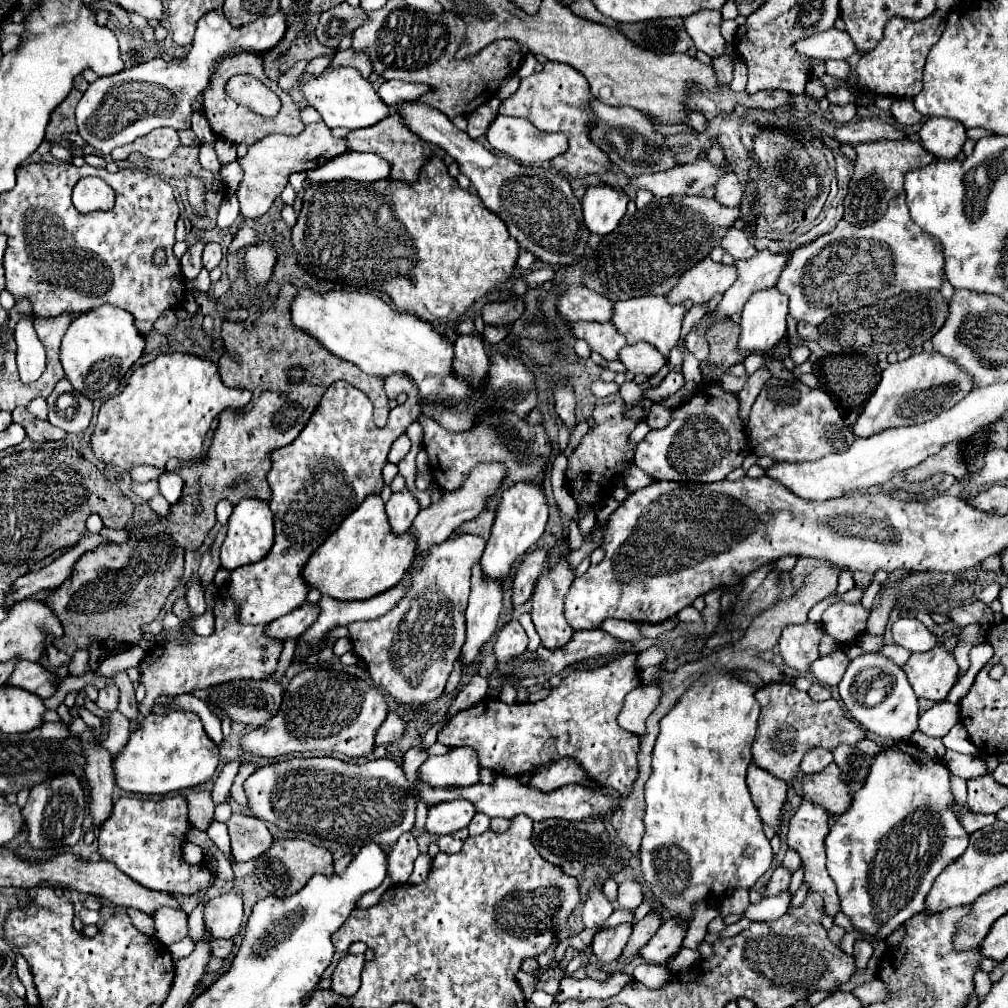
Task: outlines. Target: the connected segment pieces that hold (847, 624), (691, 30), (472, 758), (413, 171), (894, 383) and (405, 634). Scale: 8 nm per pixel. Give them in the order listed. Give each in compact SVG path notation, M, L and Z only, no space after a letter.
M837 601L823 613L821 625L825 633L831 635L835 641L839 641L841 645L849 645L863 635L867 615L869 611L863 609L861 603Z
M699 11L685 19L685 29L691 35L695 47L709 57L721 57L725 53L727 41L721 37L720 25L719 11Z
M453 747L441 757L429 757L419 767L421 779L435 787L469 787L479 781L477 751L469 747Z
M391 113L385 121L379 121L379 125L347 133L345 141L347 141L349 151L369 151L369 153L375 153L381 159L389 161L391 171L389 171L387 179L391 179L391 181L413 183L413 181L417 181L417 177L421 173L421 167L425 165L425 155L423 155L421 139L403 123L401 115L397 115L397 113Z
M935 351L911 355L905 361L897 361L889 365L881 373L881 381L875 393L867 399L867 403L863 405L863 411L859 413L853 425L853 435L871 437L875 433L881 433L881 429L931 421L933 417L937 417L937 413L943 413L945 409L951 409L953 405L957 405L957 401L961 401L973 387L975 387L973 379L969 379L947 357Z
M475 535L447 539L441 545L435 545L433 549L429 549L429 557L421 561L421 569L413 573L413 585L407 595L387 615L373 621L359 621L349 625L353 651L365 661L371 683L385 693L389 691L389 695L397 703L413 707L441 697L445 683L453 671L453 665L459 657L459 651L465 643L465 605L469 597L471 567L481 559L483 549L485 541Z

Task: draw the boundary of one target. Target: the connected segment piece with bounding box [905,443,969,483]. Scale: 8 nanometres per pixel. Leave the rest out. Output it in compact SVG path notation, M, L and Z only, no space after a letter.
M949 443L937 455L931 455L925 461L921 461L917 467L907 469L905 479L909 483L925 481L925 479L933 477L935 473L951 473L957 479L963 479L969 471L967 471L965 461L961 461L961 459L963 459L961 443Z

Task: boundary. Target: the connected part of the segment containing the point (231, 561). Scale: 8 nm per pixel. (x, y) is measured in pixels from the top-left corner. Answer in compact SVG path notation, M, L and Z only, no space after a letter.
M241 499L235 505L233 515L229 517L227 537L221 545L221 567L233 571L237 567L255 563L267 555L271 545L273 545L273 513L269 509L269 503L261 499Z

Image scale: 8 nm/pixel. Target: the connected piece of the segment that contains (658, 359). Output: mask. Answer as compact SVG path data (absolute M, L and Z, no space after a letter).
M635 343L635 345L627 345L621 351L619 361L627 367L627 371L631 371L633 375L643 373L645 377L651 377L653 373L657 373L663 365L665 365L665 357L661 353L657 353L657 349L653 349L653 345L645 345L645 343Z

